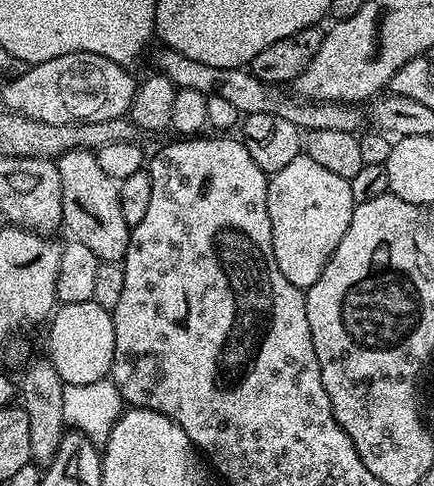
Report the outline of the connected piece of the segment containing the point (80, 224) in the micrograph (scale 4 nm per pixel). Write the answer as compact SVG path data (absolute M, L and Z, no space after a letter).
M73 149L63 153L57 158L60 171L60 191L62 192L62 225L70 232L73 240L84 243L84 247L92 250L92 255L98 257L99 262L121 262L128 251L130 242L131 225L124 223L124 214L120 211L120 195L118 194L119 182L113 181L108 175L104 175L97 156L88 149Z

